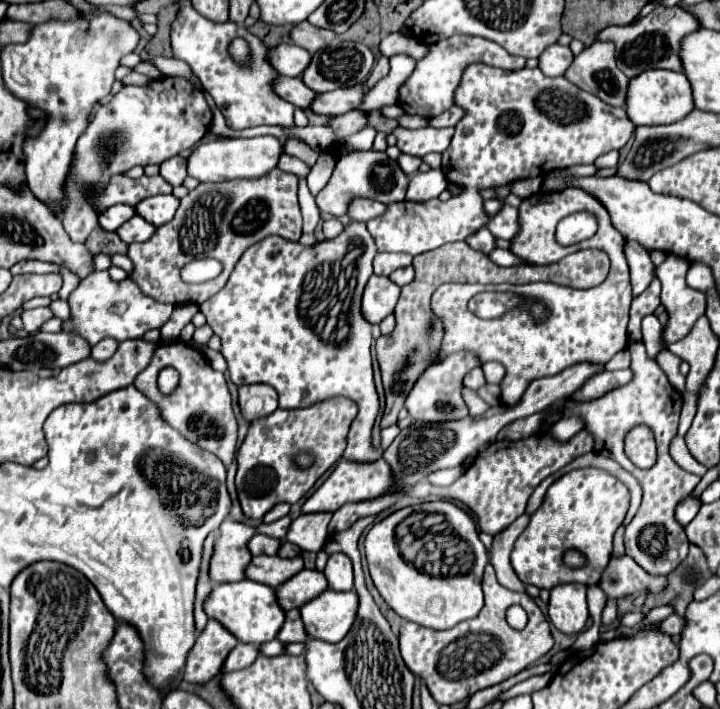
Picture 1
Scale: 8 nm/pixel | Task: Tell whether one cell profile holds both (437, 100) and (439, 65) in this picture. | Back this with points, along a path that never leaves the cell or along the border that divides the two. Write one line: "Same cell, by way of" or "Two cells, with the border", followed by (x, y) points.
Same cell, by way of (431, 83)

